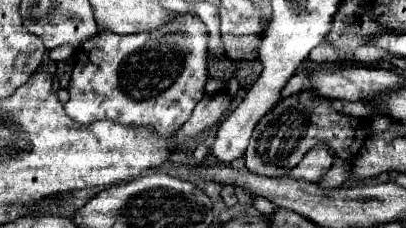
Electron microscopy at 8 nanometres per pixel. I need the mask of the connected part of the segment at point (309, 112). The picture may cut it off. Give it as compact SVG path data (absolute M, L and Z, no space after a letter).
M302 92L280 100L262 120L256 124L252 142L246 150L246 168L260 176L280 178L288 176L294 166L304 158L304 154L318 144L326 142L330 150L340 158L352 158L364 144L368 124L356 118L344 118L330 108L330 102L316 98L312 92Z

